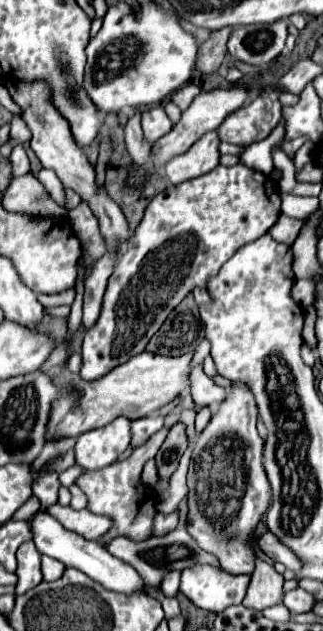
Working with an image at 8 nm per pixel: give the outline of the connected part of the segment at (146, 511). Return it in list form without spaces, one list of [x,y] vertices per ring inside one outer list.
[[[164,426],[162,430],[152,434],[142,446],[134,448],[134,452],[128,458],[124,458],[120,462],[114,462],[114,464],[102,468],[102,470],[96,470],[96,472],[86,470],[76,478],[76,486],[88,496],[88,506],[86,508],[94,514],[104,514],[104,516],[110,516],[114,520],[112,530],[104,538],[100,538],[100,544],[112,540],[114,536],[128,536],[136,542],[150,538],[152,518],[156,514],[156,492],[142,484],[140,472],[142,472],[142,466],[150,458],[156,456],[156,452],[160,450],[168,432],[170,432],[170,428]]]

